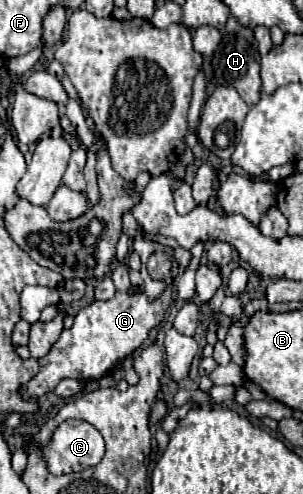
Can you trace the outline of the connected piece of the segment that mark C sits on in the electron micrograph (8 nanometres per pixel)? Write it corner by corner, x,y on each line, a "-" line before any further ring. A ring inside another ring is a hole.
85,420
61,422
51,440
41,446
41,458
51,474
71,474
101,462
105,442
101,432

